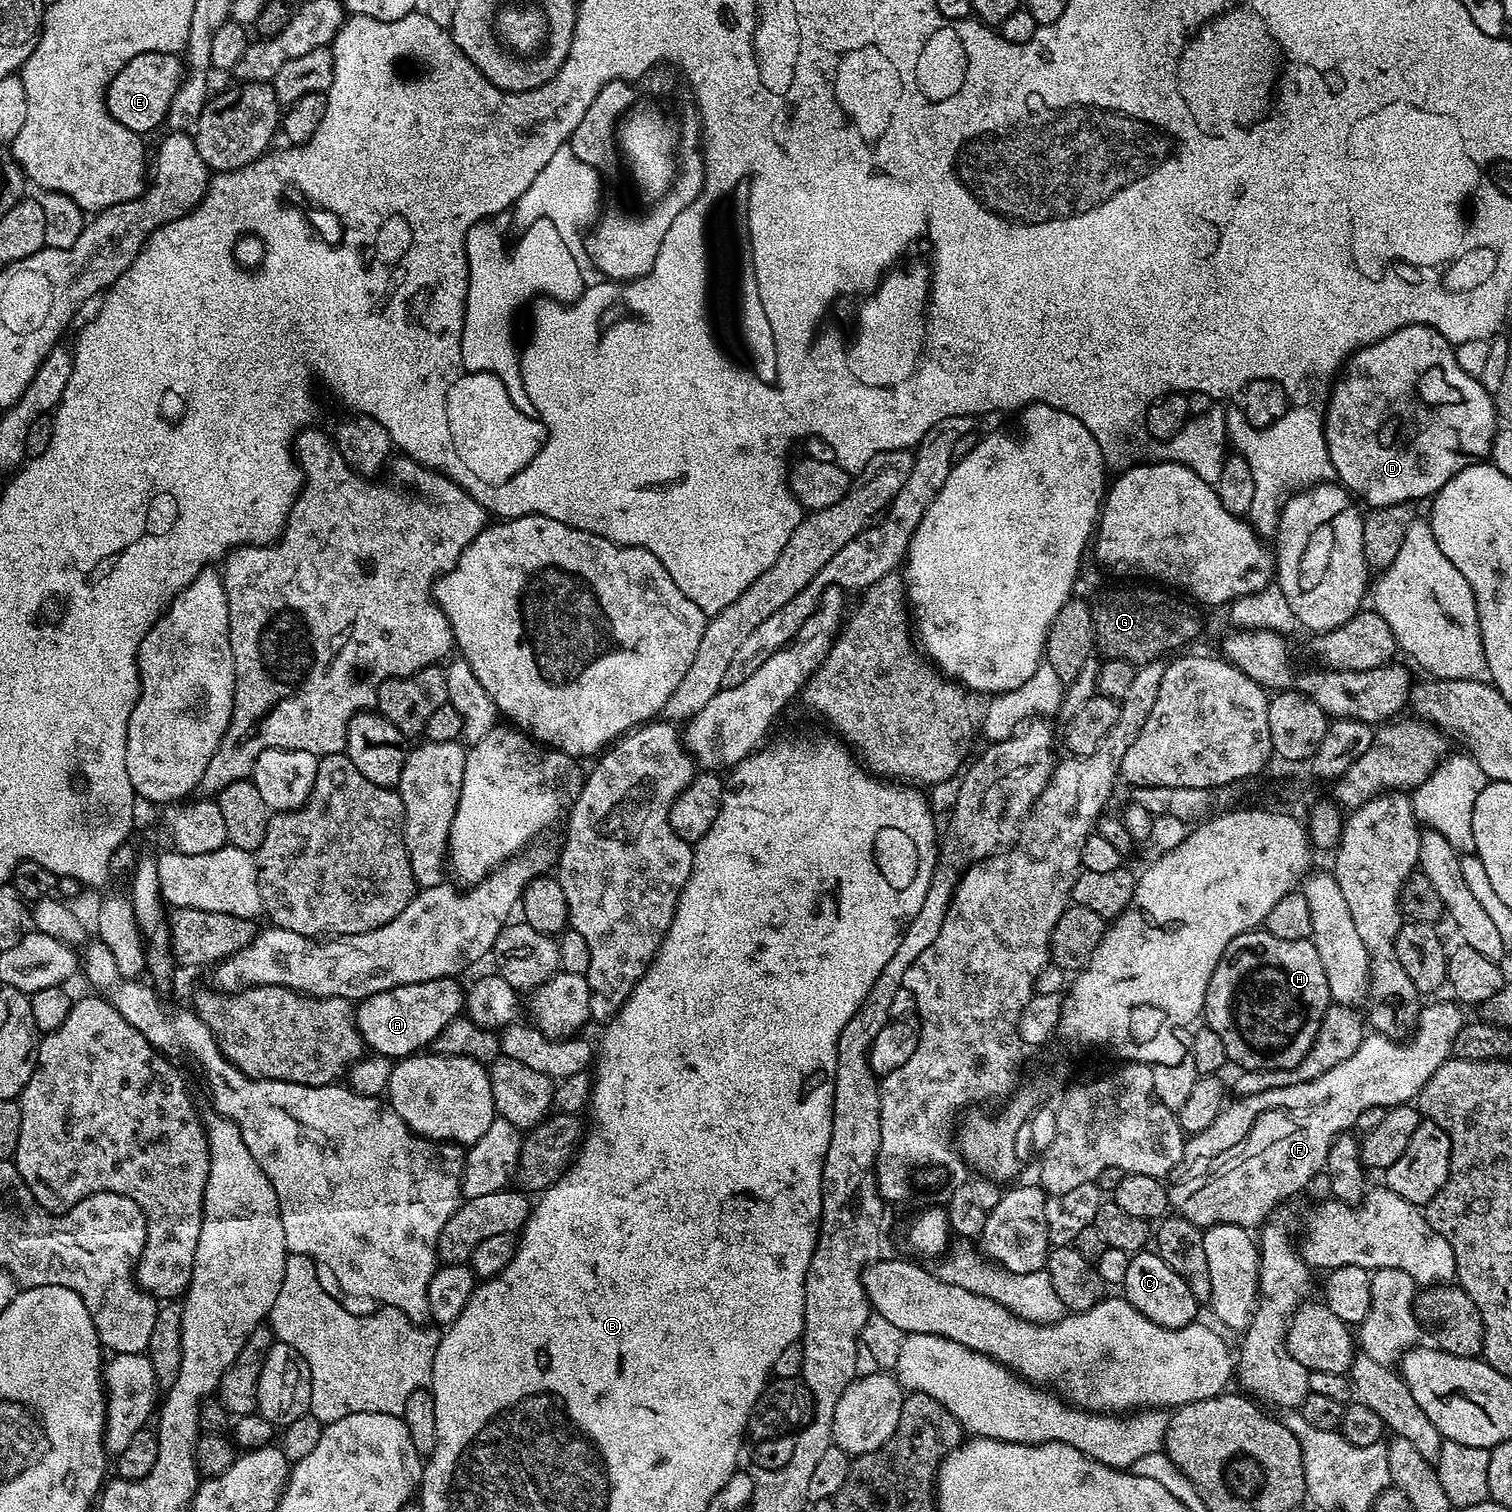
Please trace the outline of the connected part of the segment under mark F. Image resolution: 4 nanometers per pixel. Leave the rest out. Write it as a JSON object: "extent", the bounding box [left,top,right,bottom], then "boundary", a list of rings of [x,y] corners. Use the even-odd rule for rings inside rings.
{"extent":[1168,1003,1464,1230],"boundary":[[[1455,1003],[1452,1004],[1421,1007],[1414,1024],[1416,1037],[1412,1044],[1396,1044],[1400,1042],[1393,1042],[1383,1034],[1365,1035],[1358,1050],[1354,1050],[1354,1054],[1350,1054],[1346,1062],[1334,1066],[1334,1070],[1322,1074],[1322,1078],[1312,1080],[1312,1088],[1316,1088],[1316,1104],[1320,1104],[1320,1108],[1300,1108],[1300,1112],[1296,1112],[1296,1108],[1284,1108],[1284,1116],[1276,1116],[1275,1113],[1266,1118],[1260,1116],[1260,1124],[1252,1128],[1254,1138],[1260,1140],[1260,1150],[1256,1150],[1256,1156],[1246,1164],[1224,1164],[1224,1168],[1220,1168],[1216,1176],[1208,1176],[1208,1180],[1204,1180],[1204,1176],[1196,1176],[1196,1180],[1184,1180],[1180,1188],[1169,1187],[1168,1202],[1171,1211],[1201,1230],[1212,1228],[1216,1224],[1233,1224],[1247,1230],[1263,1225],[1271,1217],[1268,1215],[1279,1206],[1280,1200],[1298,1195],[1319,1172],[1321,1175],[1325,1171],[1327,1155],[1330,1154],[1334,1138],[1345,1130],[1355,1129],[1358,1114],[1362,1110],[1374,1106],[1392,1110],[1395,1104],[1404,1104],[1407,1100],[1415,1101],[1419,1097],[1422,1086],[1426,1086],[1429,1078],[1452,1056],[1454,1038],[1464,1028],[1464,1016],[1459,1012],[1461,1009]]]}

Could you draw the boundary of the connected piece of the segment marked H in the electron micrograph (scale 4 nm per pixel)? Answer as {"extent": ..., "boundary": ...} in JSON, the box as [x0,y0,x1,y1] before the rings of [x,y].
{"extent":[1202,930,1329,1070],"boundary":[[[1253,930],[1233,938],[1214,966],[1202,1020],[1222,1038],[1229,1061],[1240,1070],[1282,1070],[1306,1058],[1329,1003],[1326,972],[1311,939],[1274,938],[1269,932]]]}

